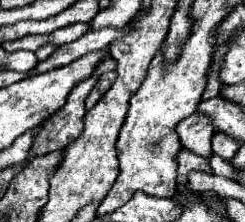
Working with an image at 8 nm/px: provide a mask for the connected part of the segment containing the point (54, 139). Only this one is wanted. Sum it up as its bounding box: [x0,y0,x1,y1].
[31,56,115,159]

